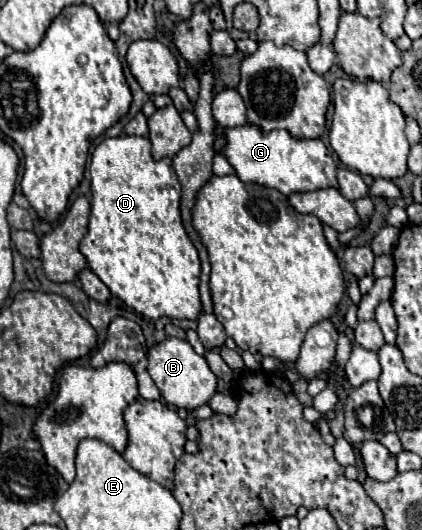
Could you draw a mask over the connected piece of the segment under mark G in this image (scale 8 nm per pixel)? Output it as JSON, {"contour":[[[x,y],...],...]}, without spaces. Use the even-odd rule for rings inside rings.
{"contour":[[[256,124],[222,128],[222,132],[226,140],[222,144],[220,156],[224,156],[230,162],[230,166],[236,170],[236,176],[244,182],[256,182],[262,186],[276,188],[286,196],[292,192],[308,192],[328,186],[338,188],[336,164],[322,140],[318,138],[300,140],[284,130],[264,132],[262,128],[256,128]]]}

